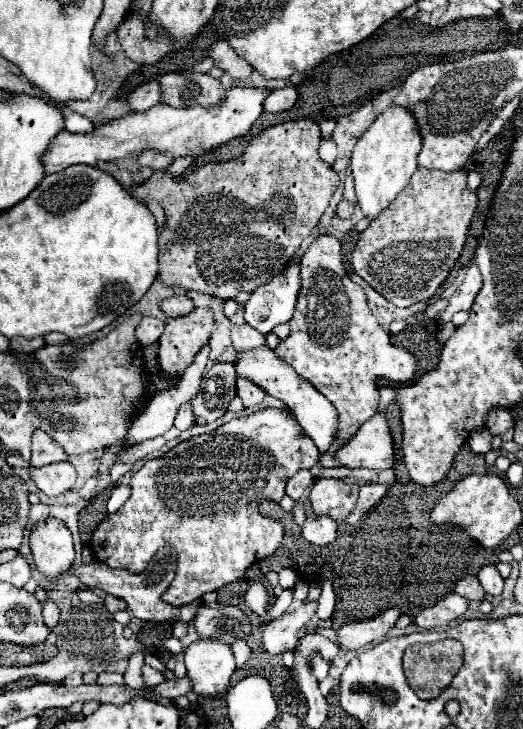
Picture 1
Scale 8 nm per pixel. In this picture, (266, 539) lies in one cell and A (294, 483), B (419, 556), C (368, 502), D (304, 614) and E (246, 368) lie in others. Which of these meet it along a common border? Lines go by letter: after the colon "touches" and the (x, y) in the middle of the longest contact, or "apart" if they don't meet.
A: touches (292, 476)
B: touches (280, 541)
C: apart
D: apart
E: touches (303, 429)

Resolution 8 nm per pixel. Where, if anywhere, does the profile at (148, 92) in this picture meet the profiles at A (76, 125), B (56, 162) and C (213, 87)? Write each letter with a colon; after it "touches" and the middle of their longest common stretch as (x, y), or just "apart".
A: apart
B: touches (148, 109)
C: touches (161, 89)

